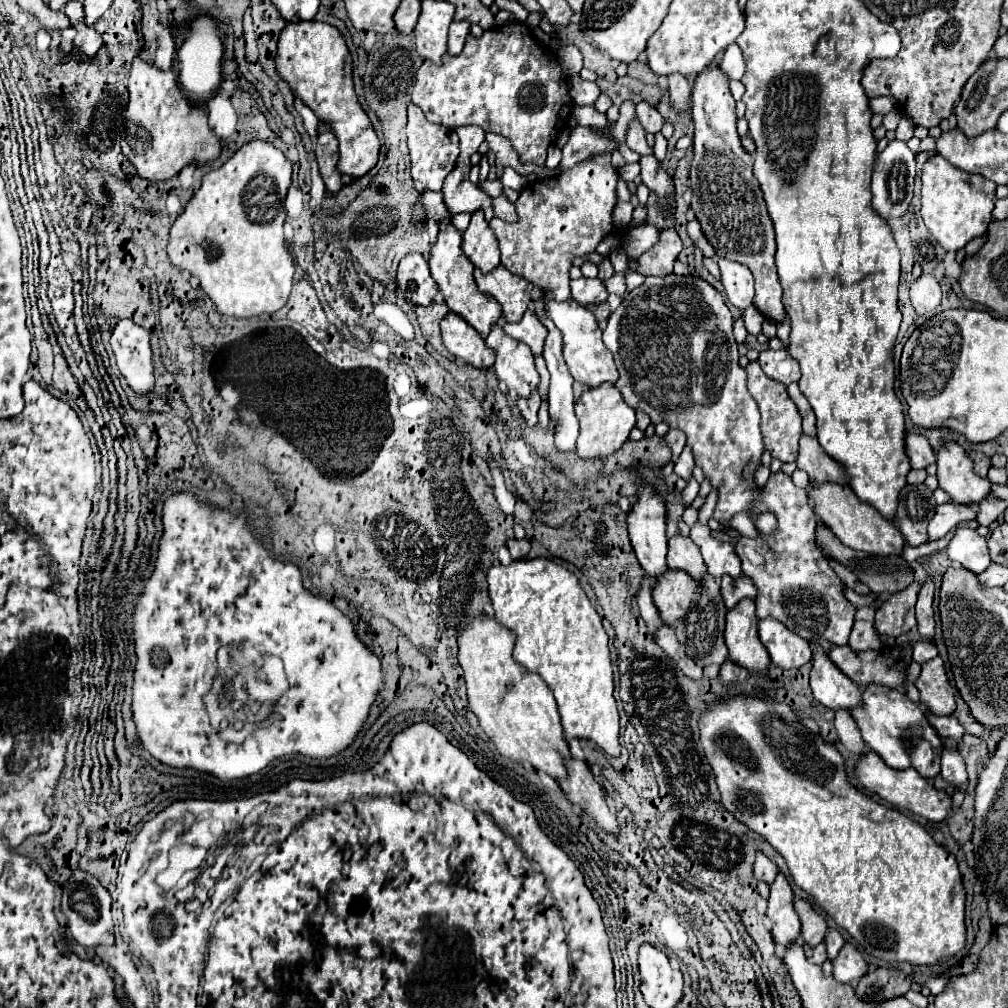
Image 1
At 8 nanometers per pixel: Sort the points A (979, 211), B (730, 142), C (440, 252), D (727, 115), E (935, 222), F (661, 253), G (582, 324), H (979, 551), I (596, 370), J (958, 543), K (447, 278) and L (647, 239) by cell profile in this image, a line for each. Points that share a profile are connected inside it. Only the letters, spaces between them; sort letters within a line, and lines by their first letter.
A E
B D
C K
F
G I
H J
L

